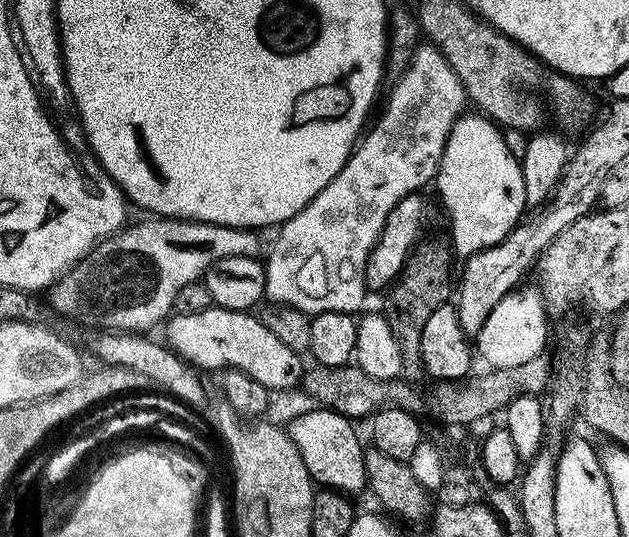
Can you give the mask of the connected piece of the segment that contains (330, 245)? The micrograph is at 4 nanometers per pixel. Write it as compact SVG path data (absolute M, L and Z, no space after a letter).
M434 45L419 46L411 64L394 82L395 88L387 99L387 108L376 121L375 128L366 132L367 140L365 135L352 150L347 164L339 170L337 177L333 177L333 181L329 181L329 185L321 189L317 197L313 197L306 207L302 207L292 219L285 220L278 228L279 236L265 258L266 298L272 304L295 307L311 317L320 315L322 311L358 312L363 295L368 294L365 281L367 258L383 232L389 213L405 196L418 192L423 189L419 187L434 180L449 133L459 116L464 114L466 107L463 106L468 106L467 91L442 50Z

